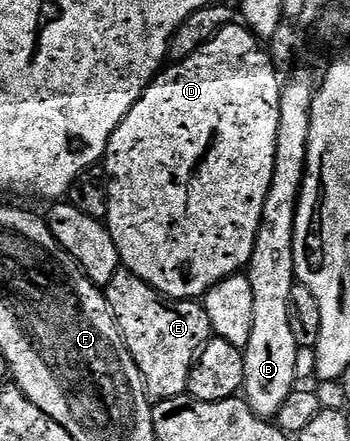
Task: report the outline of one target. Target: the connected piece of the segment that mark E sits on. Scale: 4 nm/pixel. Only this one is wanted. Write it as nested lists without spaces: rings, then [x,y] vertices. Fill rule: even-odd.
[[[121,269],[103,288],[104,299],[112,310],[115,330],[124,338],[144,383],[160,399],[175,399],[188,389],[188,374],[200,348],[213,338],[210,319],[199,302],[169,299],[155,291],[134,272]]]

